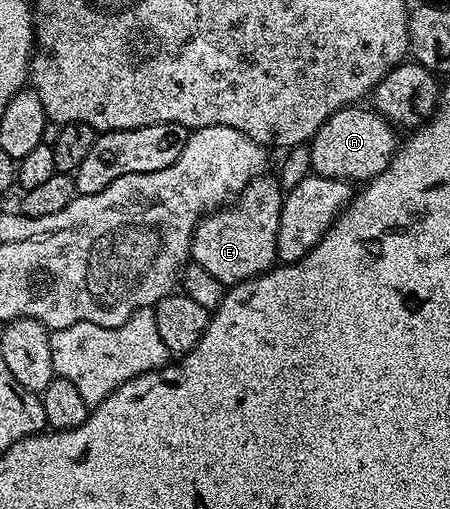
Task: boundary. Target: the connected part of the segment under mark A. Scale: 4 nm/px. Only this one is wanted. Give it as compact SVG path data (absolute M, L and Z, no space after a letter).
M353 105L336 111L310 140L310 167L322 177L342 179L360 185L383 175L398 154L397 128L368 105Z

